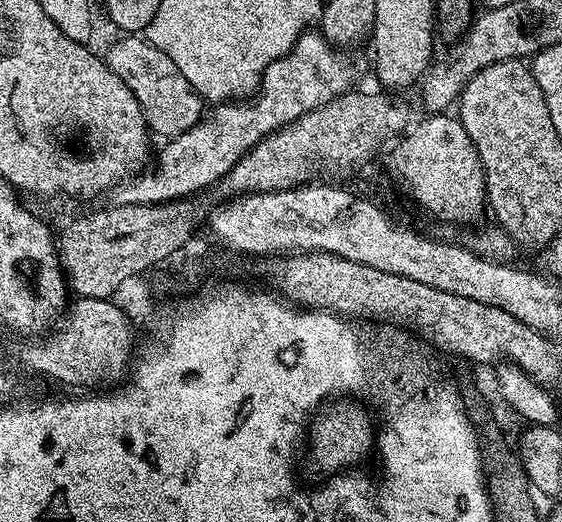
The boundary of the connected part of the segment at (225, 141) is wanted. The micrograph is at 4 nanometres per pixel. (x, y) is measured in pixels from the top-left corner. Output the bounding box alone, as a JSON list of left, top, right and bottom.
[109,31,355,205]

